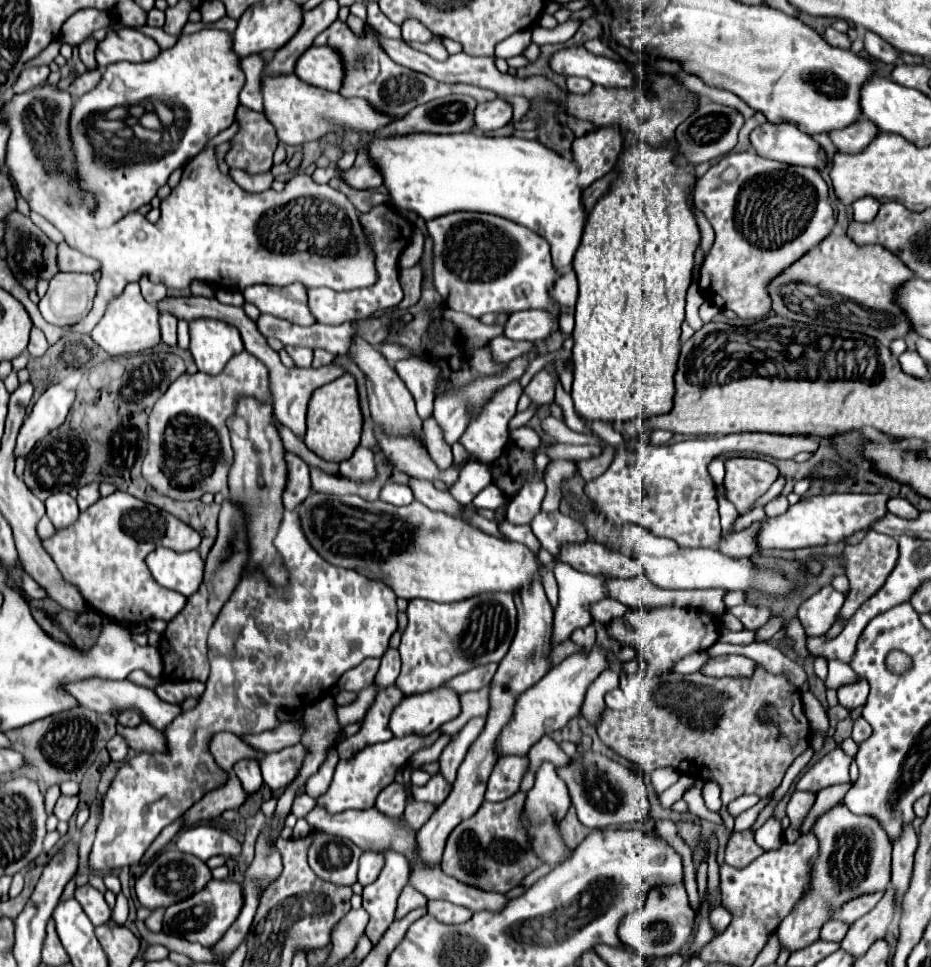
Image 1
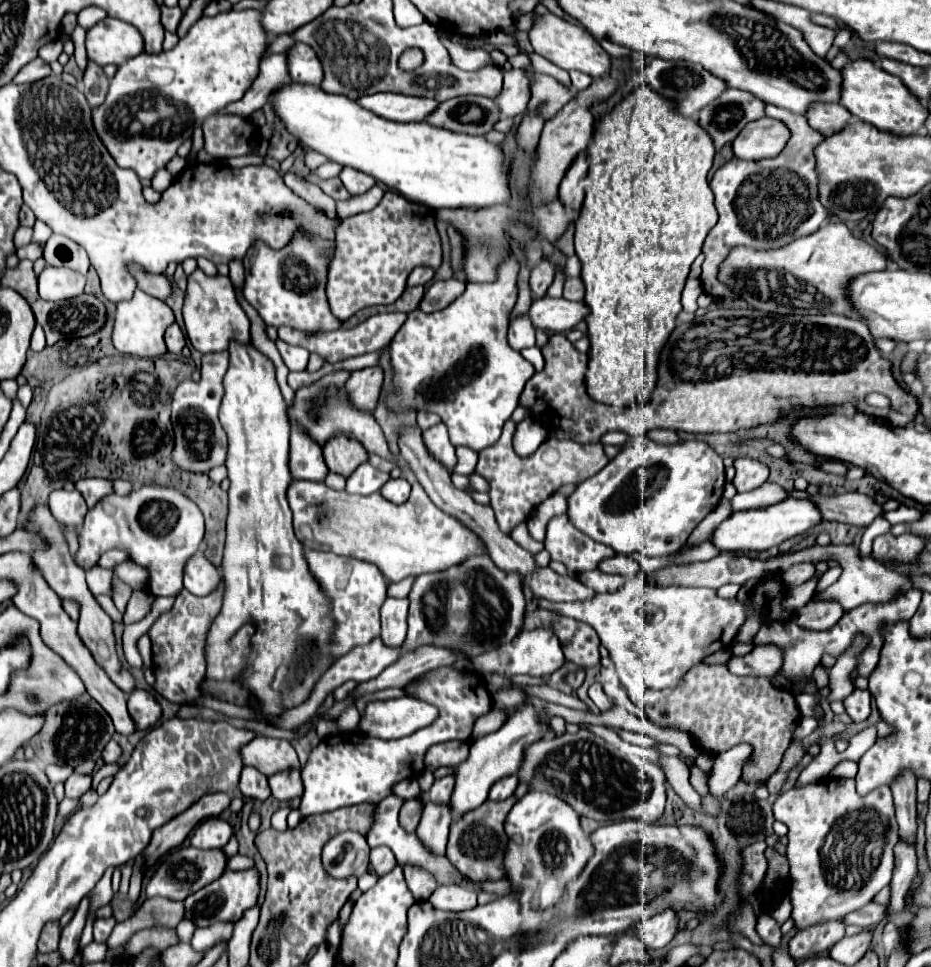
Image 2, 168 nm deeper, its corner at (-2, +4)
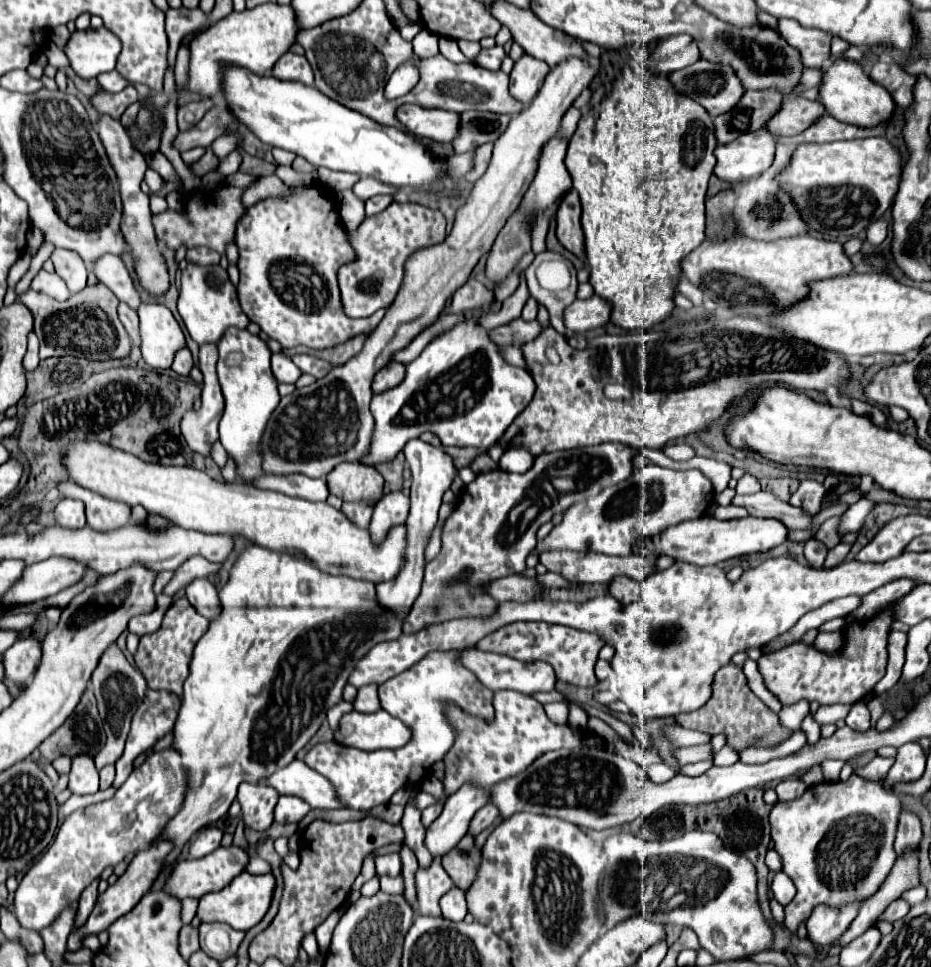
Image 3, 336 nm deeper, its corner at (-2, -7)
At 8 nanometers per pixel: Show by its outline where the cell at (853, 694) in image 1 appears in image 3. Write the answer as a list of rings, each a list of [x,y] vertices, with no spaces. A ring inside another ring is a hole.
[[[855,705],[851,709],[851,713],[847,715],[845,723],[851,729],[855,729],[855,731],[867,731],[871,727],[871,723],[869,723],[869,709],[865,705]]]

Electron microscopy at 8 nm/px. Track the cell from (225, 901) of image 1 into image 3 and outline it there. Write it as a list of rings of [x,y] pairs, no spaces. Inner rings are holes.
[[[243,871],[241,875],[237,875],[227,887],[223,887],[221,891],[203,895],[199,901],[199,911],[197,915],[201,917],[203,923],[227,923],[233,929],[241,929],[241,931],[249,931],[251,927],[255,927],[265,913],[269,911],[271,899],[273,899],[273,891],[275,891],[275,877],[271,873],[267,875],[251,875],[247,871]]]

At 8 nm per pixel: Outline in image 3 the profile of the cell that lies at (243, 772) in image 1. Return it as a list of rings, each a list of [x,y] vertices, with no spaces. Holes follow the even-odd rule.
[[[241,783],[237,801],[241,803],[241,817],[245,827],[253,831],[267,831],[273,823],[273,809],[279,793],[265,783]]]

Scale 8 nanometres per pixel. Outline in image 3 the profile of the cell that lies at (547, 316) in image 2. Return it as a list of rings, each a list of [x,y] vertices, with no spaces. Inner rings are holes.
[[[593,295],[589,299],[575,299],[565,309],[565,325],[571,333],[587,333],[607,325],[611,319],[609,301]]]

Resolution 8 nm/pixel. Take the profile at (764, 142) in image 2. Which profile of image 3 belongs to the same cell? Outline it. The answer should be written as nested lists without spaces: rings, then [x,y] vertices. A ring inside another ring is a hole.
[[[759,129],[755,133],[743,133],[731,143],[717,145],[715,157],[717,157],[717,163],[713,169],[715,177],[719,177],[725,183],[747,181],[751,177],[759,177],[763,171],[767,171],[771,167],[773,157],[775,157],[775,139],[771,133],[767,133],[767,129]]]

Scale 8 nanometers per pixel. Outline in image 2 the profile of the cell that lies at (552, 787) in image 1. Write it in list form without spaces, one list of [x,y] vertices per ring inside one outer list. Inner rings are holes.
[[[527,792],[507,814],[505,832],[509,836],[507,850],[507,878],[513,882],[513,890],[521,892],[521,902],[529,902],[537,908],[547,908],[563,896],[563,888],[567,880],[573,880],[577,872],[583,870],[583,864],[591,858],[591,842],[579,826],[579,816],[571,806],[549,792]]]

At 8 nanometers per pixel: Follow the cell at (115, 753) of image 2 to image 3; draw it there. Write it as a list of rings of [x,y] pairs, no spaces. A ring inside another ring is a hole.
[[[107,765],[107,767],[103,767],[103,769],[99,771],[99,775],[101,775],[99,789],[107,789],[107,787],[111,787],[111,783],[113,783],[113,779],[115,779],[115,767],[113,767],[113,765]]]

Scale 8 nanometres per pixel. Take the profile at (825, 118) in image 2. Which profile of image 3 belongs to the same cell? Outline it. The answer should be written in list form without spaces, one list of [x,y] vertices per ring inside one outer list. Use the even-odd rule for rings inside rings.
[[[785,97],[779,111],[767,121],[765,127],[773,137],[789,137],[805,131],[823,113],[825,107],[819,101],[807,101],[803,97]]]

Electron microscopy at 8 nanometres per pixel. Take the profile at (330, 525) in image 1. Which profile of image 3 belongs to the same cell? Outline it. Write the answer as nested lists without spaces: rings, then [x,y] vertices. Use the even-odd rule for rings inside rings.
[[[73,441],[63,455],[63,467],[77,485],[107,499],[143,505],[151,515],[161,515],[183,529],[203,533],[241,535],[271,551],[299,553],[331,575],[347,575],[371,583],[395,579],[403,563],[405,525],[389,531],[383,545],[371,543],[369,531],[355,527],[341,511],[327,503],[313,503],[277,491],[263,491],[243,483],[221,483],[195,467],[147,463],[137,455],[101,441]]]

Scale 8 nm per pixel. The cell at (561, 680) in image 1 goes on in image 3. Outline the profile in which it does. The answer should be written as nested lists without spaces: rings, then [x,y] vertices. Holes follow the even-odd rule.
[[[463,785],[443,807],[443,813],[427,827],[425,847],[433,857],[445,855],[467,833],[469,821],[487,803],[487,789]]]

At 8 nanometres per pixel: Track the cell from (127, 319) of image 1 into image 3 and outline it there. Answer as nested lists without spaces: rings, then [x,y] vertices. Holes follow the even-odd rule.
[[[159,303],[141,305],[141,355],[153,369],[169,369],[175,351],[185,347],[185,335],[173,313]]]

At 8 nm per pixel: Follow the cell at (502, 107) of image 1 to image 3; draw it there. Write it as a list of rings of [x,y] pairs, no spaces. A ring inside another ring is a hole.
[[[523,53],[511,71],[511,95],[515,95],[515,99],[519,99],[521,103],[529,105],[533,101],[533,97],[537,95],[539,87],[543,85],[543,79],[547,77],[549,65]]]

